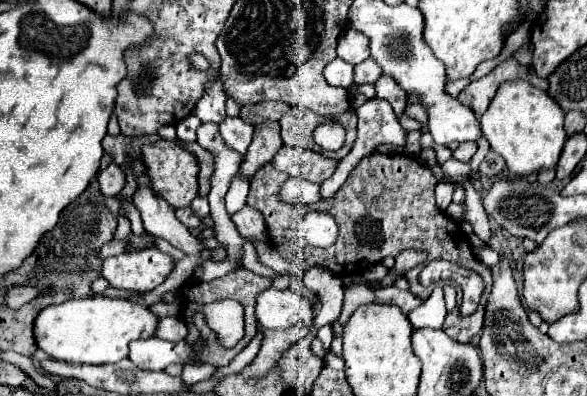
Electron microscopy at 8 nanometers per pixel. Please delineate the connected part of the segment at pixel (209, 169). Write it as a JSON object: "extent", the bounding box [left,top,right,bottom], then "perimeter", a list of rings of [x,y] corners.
{"extent":[183,142,213,198],"perimeter":[[[191,142],[183,144],[183,148],[191,154],[195,154],[195,158],[197,158],[197,164],[199,164],[199,196],[207,198],[209,186],[211,186],[211,176],[213,176],[213,154],[205,154],[205,148],[193,146]]]}

